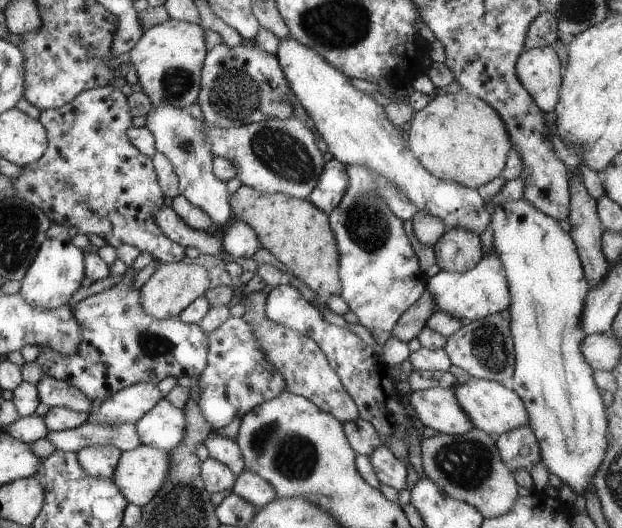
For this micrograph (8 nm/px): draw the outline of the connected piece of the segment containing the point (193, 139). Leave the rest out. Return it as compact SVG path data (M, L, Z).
M159 104L152 107L146 115L146 128L153 134L156 151L162 153L175 169L178 177L178 188L193 205L204 209L215 225L229 225L237 220L230 206L228 187L213 171L212 159L215 157L206 133L196 118L186 108Z

